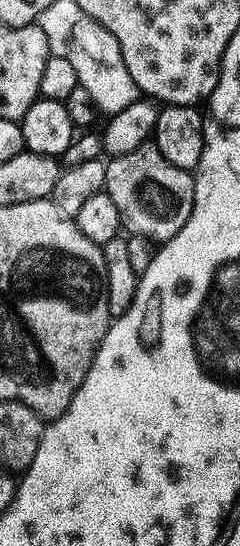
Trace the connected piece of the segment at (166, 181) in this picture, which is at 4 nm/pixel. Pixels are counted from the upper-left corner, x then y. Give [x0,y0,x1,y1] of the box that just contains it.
[104,145,196,245]

